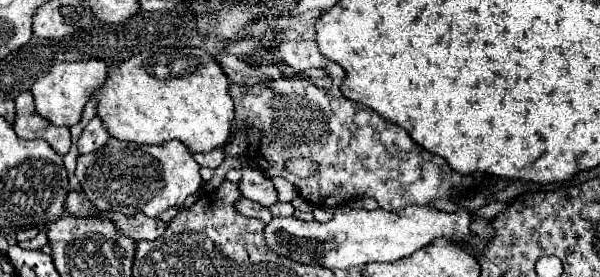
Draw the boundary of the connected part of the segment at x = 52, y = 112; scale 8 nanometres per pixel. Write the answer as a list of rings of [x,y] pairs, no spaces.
[[[103,60],[63,62],[63,64],[53,66],[47,76],[39,78],[31,86],[31,94],[35,98],[37,112],[55,126],[73,126],[73,124],[77,124],[81,120],[85,104],[89,102],[93,92],[103,86],[107,74],[109,74],[109,68]]]

